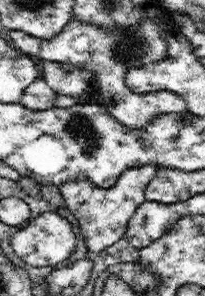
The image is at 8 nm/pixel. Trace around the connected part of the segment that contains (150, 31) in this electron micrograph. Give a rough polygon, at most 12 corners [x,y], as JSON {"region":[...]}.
{"region":[[170,18],[103,31],[69,21],[39,56],[89,69],[110,115],[144,128],[186,111],[169,90],[135,93],[125,74],[160,61]]}

